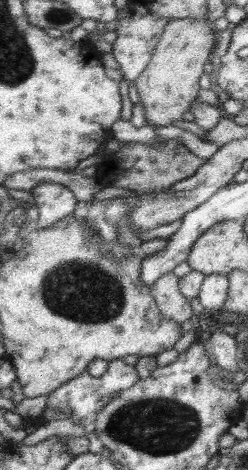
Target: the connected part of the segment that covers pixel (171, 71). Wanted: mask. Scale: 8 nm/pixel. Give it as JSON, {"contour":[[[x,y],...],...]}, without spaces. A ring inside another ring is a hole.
{"contour":[[[173,19],[164,26],[157,46],[154,48],[152,57],[144,71],[135,79],[136,89],[139,93],[148,123],[154,125],[174,125],[183,119],[182,114],[186,112],[191,103],[197,99],[198,84],[200,76],[204,73],[204,64],[209,61],[214,51],[214,45],[218,35],[210,21],[197,19]]]}

